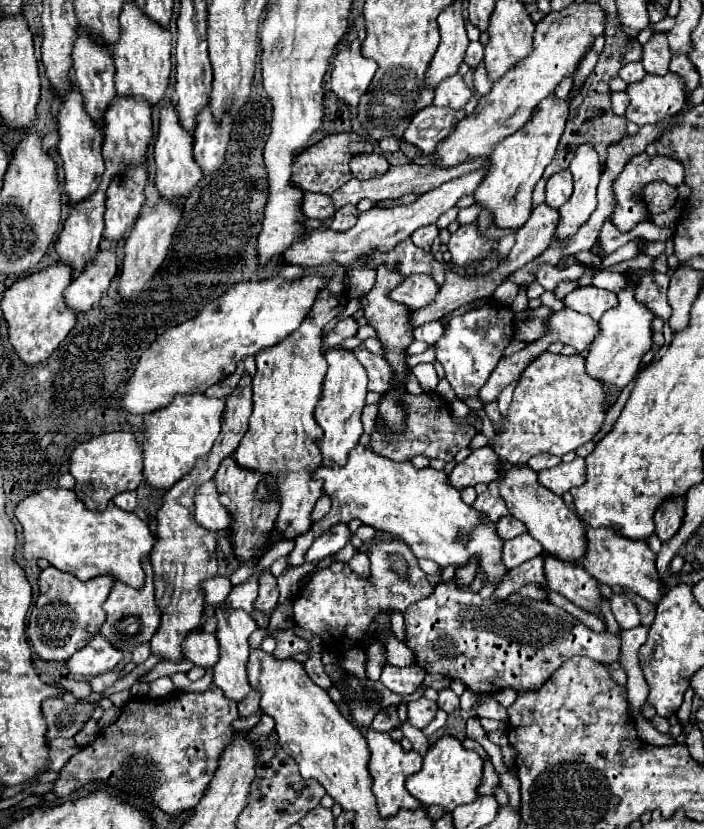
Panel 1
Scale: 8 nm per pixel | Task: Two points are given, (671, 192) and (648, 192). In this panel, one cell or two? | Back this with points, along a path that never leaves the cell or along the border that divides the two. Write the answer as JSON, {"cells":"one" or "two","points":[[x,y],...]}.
{"cells":"one","points":[[659,189]]}

